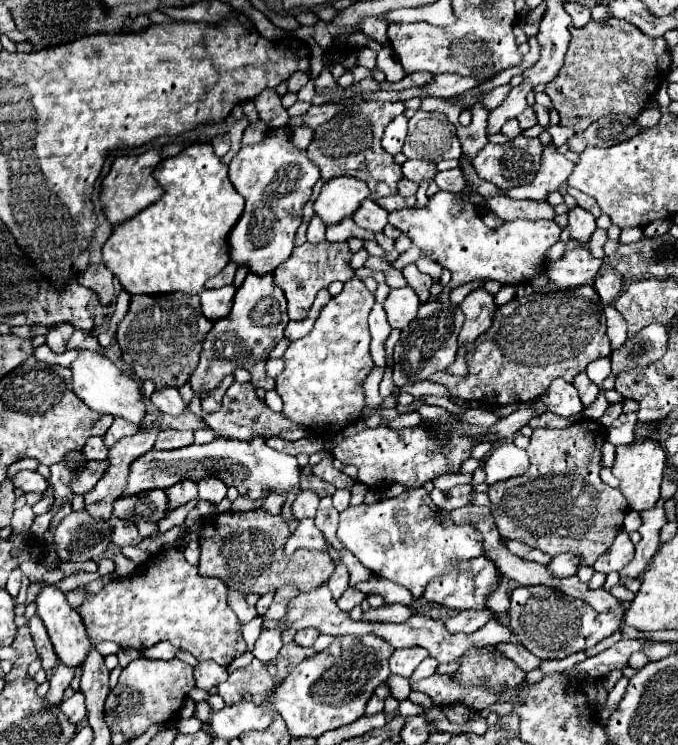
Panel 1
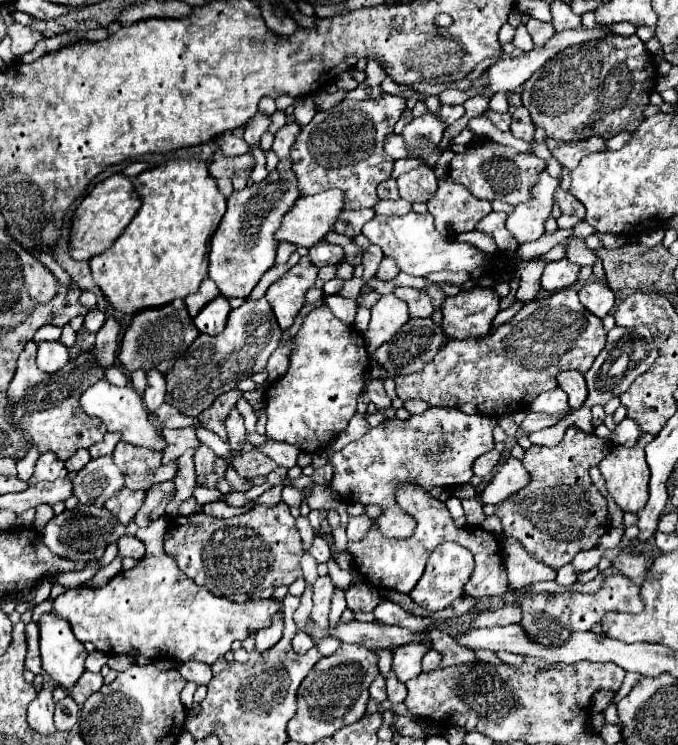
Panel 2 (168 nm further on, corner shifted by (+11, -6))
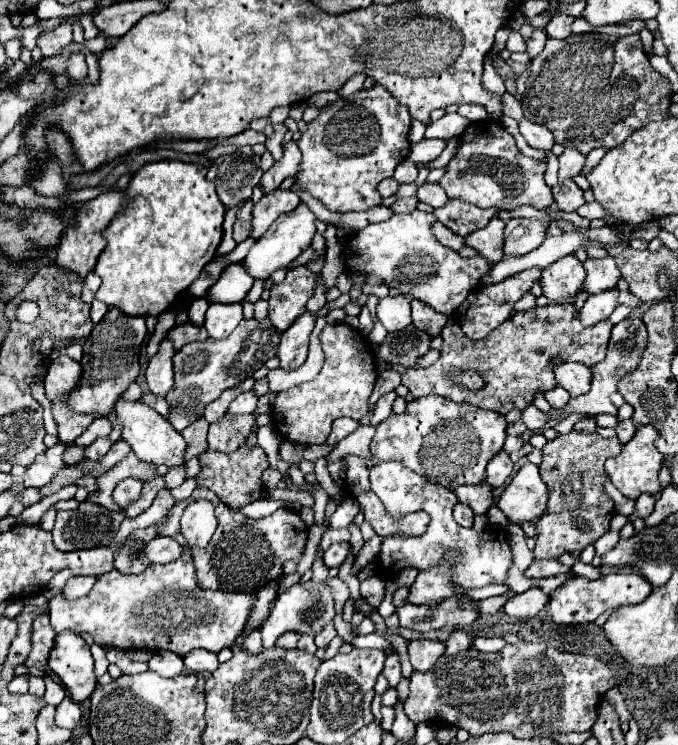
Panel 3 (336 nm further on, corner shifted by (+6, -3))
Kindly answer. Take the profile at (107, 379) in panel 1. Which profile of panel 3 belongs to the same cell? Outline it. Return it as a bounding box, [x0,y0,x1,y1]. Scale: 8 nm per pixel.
[116,396,186,466]

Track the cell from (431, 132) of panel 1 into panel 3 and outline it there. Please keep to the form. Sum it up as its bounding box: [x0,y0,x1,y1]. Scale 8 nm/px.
[424,112,470,140]

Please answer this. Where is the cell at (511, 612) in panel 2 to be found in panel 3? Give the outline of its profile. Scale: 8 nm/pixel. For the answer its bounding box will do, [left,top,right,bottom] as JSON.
[504,588,546,618]

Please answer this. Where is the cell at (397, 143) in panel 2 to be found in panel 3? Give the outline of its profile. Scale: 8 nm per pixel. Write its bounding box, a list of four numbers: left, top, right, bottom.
[410,140,446,164]

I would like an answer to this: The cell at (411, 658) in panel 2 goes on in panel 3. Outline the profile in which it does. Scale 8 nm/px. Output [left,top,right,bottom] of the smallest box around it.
[408,640,444,672]

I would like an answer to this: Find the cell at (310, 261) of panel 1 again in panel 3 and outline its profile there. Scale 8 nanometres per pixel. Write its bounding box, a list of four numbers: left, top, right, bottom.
[268,264,312,332]

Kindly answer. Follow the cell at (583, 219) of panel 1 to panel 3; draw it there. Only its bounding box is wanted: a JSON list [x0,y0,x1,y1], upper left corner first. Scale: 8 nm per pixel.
[582,256,620,294]

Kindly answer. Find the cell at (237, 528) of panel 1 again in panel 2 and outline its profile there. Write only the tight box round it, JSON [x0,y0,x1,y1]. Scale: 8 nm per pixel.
[165,503,303,603]

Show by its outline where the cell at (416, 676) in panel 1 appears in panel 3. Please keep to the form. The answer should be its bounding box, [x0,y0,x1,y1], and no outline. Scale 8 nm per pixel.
[444,630,474,656]

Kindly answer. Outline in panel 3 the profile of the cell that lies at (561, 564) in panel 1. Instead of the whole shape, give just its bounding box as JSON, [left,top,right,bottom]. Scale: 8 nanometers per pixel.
[594,532,620,556]

